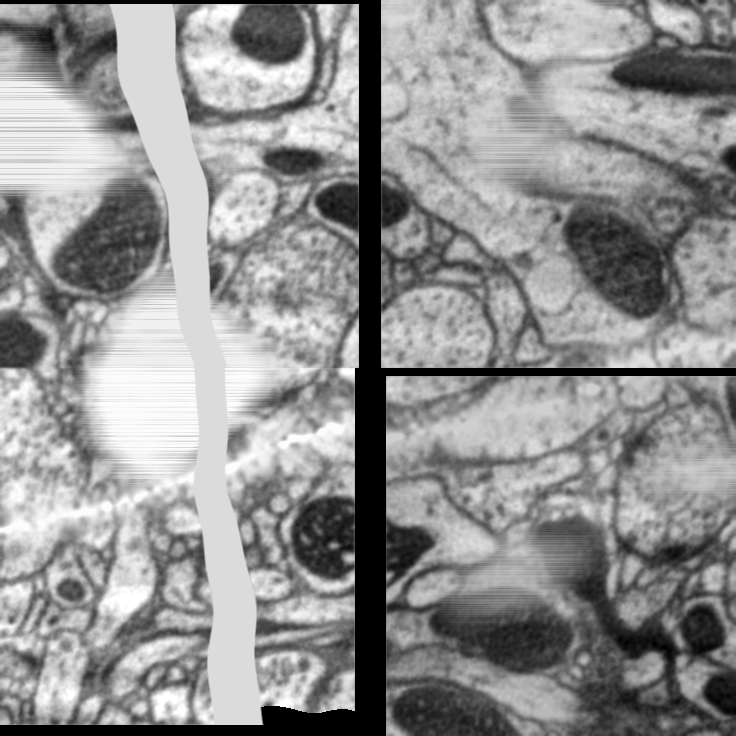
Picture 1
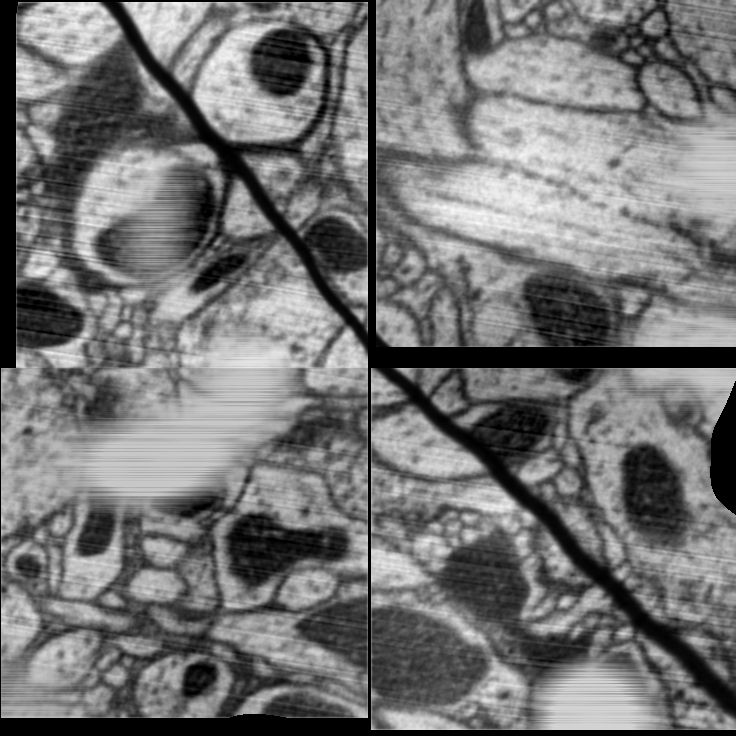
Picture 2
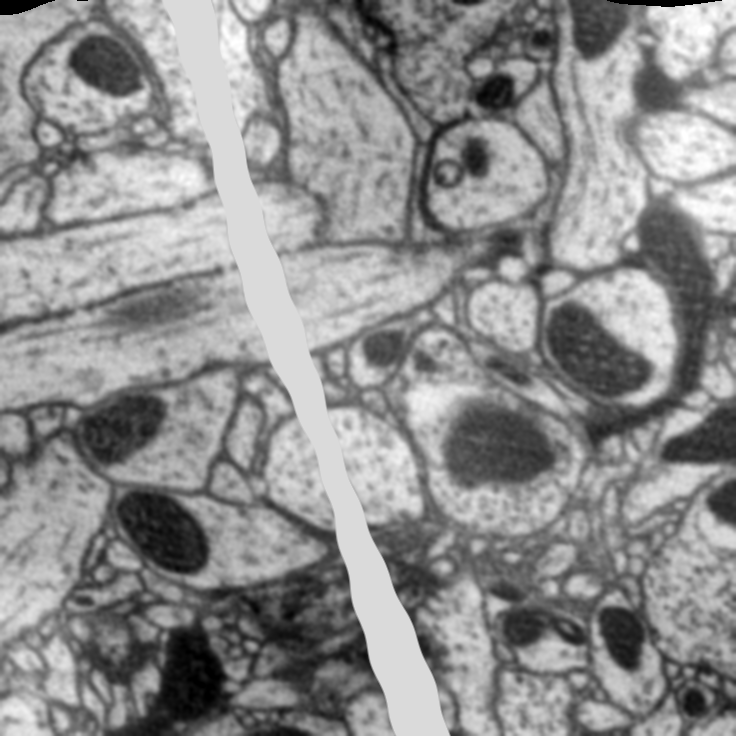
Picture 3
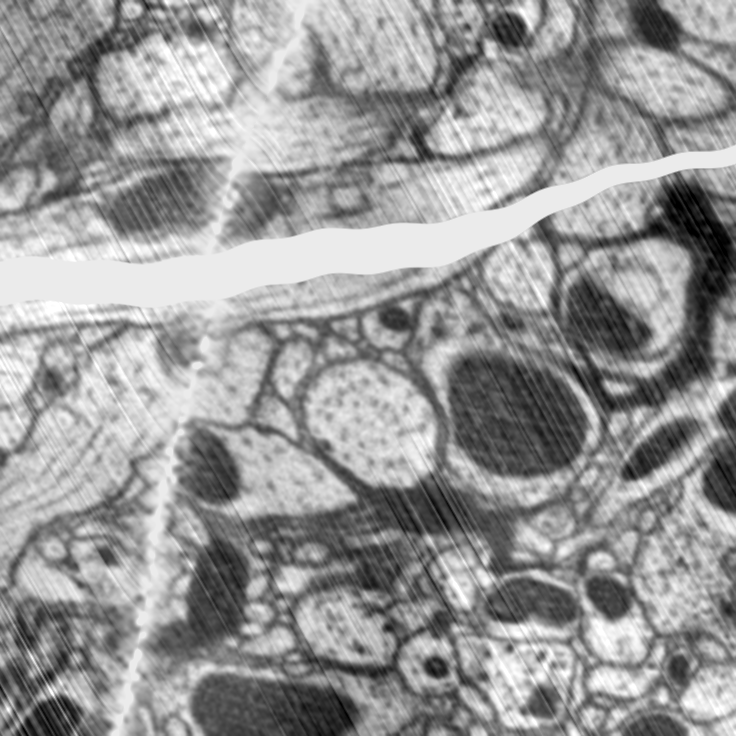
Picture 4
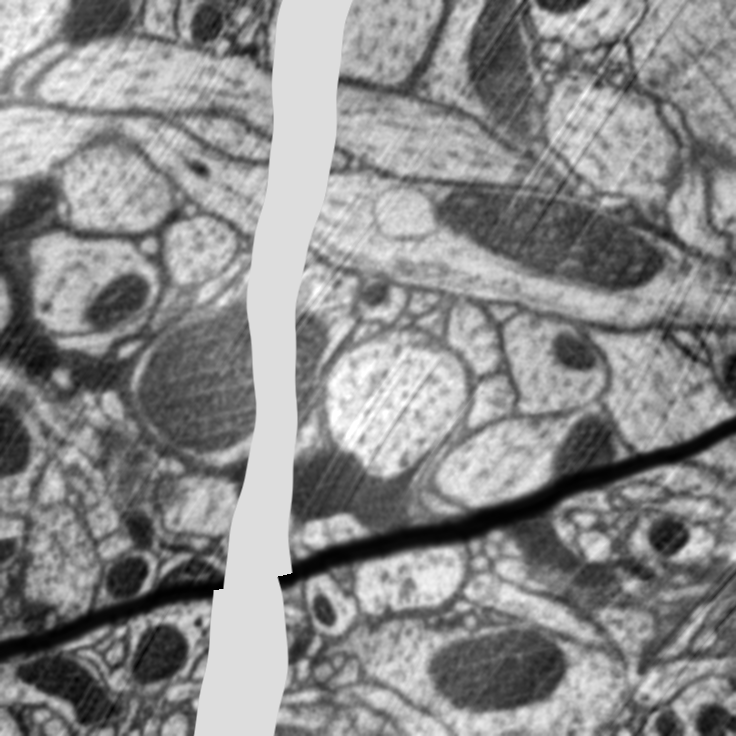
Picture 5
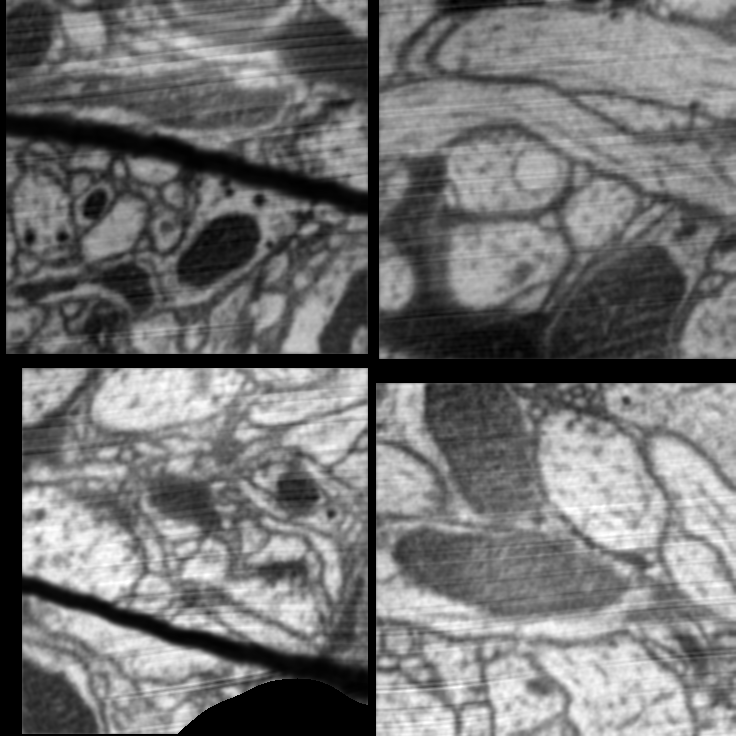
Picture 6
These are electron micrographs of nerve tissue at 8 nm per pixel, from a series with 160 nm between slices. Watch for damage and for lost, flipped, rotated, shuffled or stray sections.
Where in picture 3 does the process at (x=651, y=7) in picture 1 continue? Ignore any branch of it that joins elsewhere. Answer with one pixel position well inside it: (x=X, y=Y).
(x=22, y=213)

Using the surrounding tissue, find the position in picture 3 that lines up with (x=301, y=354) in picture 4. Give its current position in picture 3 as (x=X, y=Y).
(x=252, y=403)

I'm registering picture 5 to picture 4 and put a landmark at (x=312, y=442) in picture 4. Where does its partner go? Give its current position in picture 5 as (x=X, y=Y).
(x=447, y=440)

